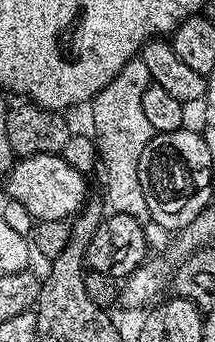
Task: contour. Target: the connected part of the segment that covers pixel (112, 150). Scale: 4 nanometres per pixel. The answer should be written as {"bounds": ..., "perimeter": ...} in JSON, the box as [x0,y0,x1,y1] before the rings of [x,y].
{"bounds":[90,58,153,222],"perimeter":[[[138,58],[130,61],[122,70],[111,77],[108,85],[101,87],[90,101],[92,107],[92,128],[94,139],[102,153],[102,168],[104,164],[104,176],[108,179],[108,185],[104,192],[108,195],[106,204],[112,212],[130,214],[130,218],[144,222],[149,219],[148,207],[146,206],[146,194],[142,194],[142,182],[138,178],[138,158],[142,158],[142,150],[152,141],[153,131],[146,114],[142,111],[142,94],[146,94],[149,84],[152,83],[150,70],[146,70],[146,62]]]}

